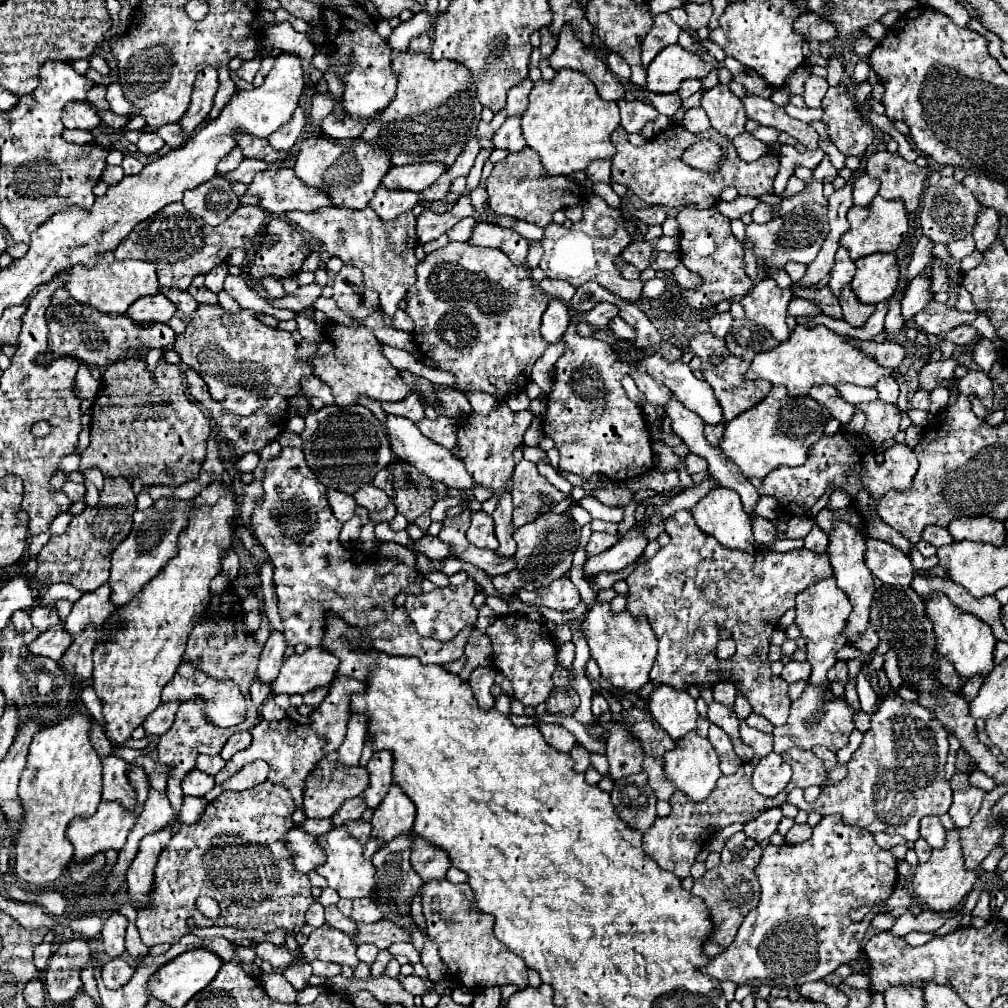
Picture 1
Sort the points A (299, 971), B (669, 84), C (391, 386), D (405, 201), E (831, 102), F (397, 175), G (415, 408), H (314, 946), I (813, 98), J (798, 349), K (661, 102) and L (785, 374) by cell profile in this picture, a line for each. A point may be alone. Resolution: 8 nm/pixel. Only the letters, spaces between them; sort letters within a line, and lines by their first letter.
A
B
C
D
E
F
G
H
I
J L
K

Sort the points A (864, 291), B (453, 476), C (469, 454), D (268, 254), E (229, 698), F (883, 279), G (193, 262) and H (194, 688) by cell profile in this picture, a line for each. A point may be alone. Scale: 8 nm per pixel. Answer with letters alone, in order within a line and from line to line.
A F
B
C
D
E H
G

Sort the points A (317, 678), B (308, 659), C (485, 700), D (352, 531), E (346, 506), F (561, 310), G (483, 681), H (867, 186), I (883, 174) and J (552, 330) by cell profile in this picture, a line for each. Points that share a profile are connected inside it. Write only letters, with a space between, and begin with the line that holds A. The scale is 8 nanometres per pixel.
A B
C G
D
E
F J
H
I

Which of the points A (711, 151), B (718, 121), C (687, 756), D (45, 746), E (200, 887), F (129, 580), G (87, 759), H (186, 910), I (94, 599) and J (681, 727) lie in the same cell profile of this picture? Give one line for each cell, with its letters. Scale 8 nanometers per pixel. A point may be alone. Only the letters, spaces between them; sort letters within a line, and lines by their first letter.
A
B
C
D G
E H
F
I
J

